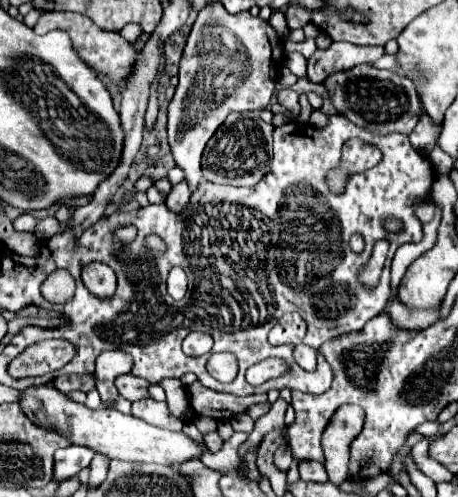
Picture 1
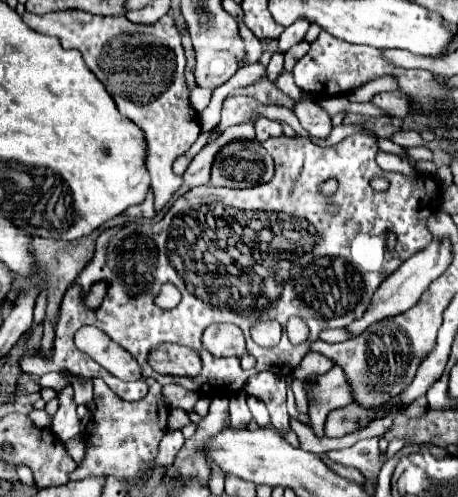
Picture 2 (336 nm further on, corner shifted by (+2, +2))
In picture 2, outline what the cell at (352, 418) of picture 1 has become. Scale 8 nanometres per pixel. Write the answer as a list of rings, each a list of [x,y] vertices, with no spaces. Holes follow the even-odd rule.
[[[293,381],[293,393],[295,393],[295,403],[297,403],[297,411],[307,415],[309,413],[309,399],[307,399],[307,389],[305,389],[305,381]]]

